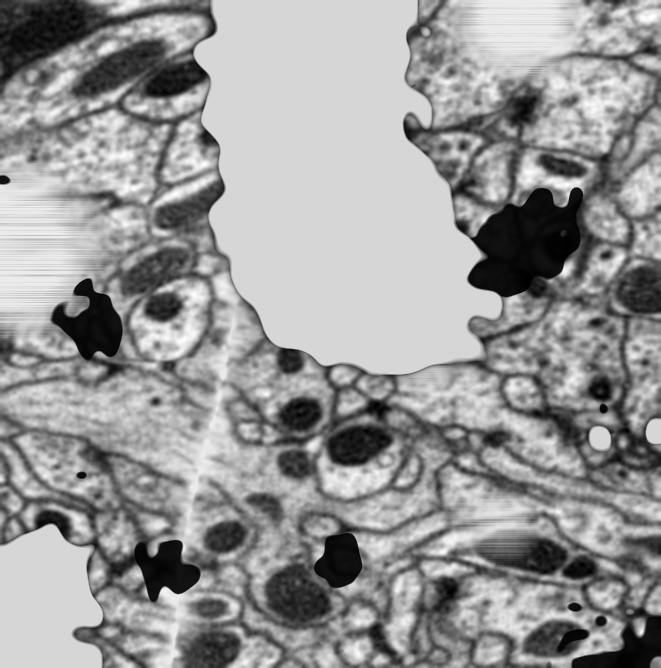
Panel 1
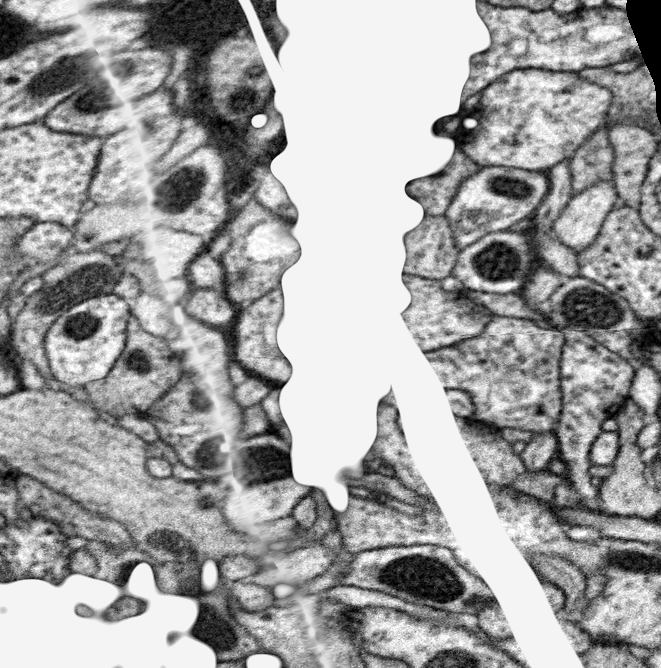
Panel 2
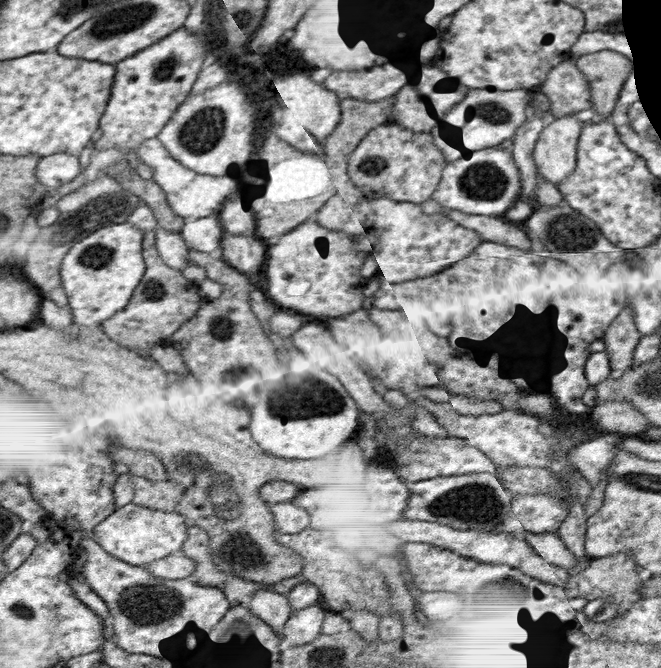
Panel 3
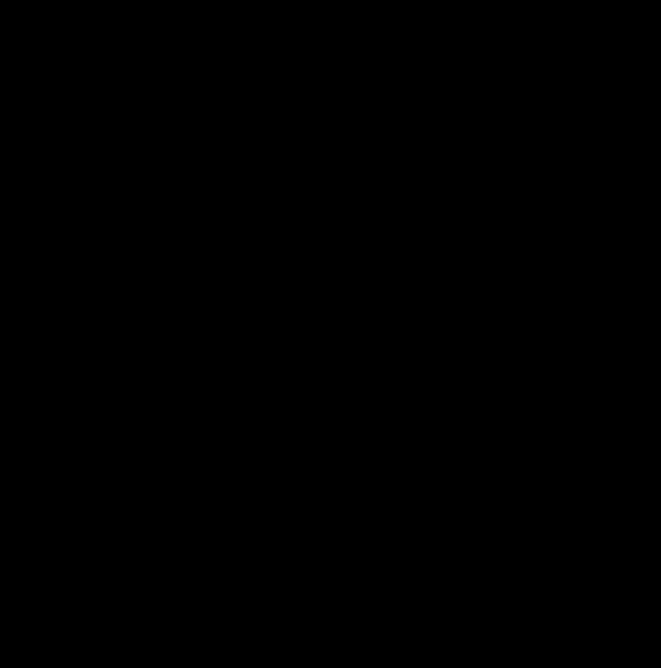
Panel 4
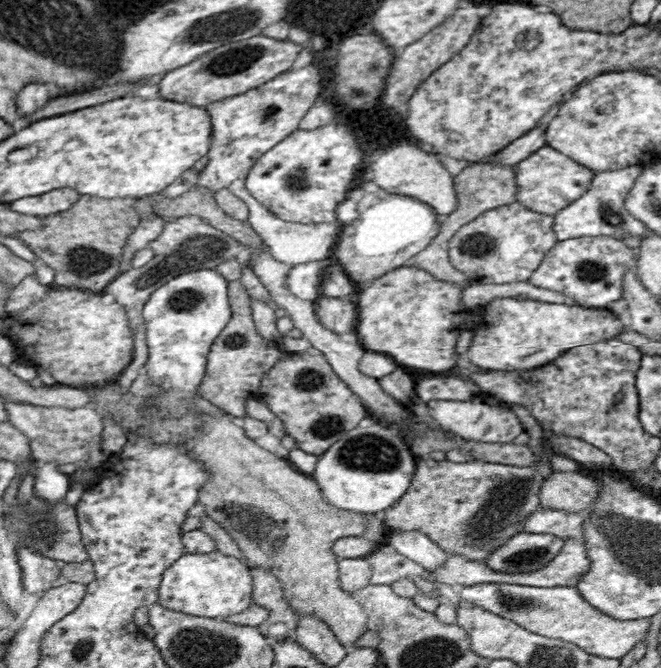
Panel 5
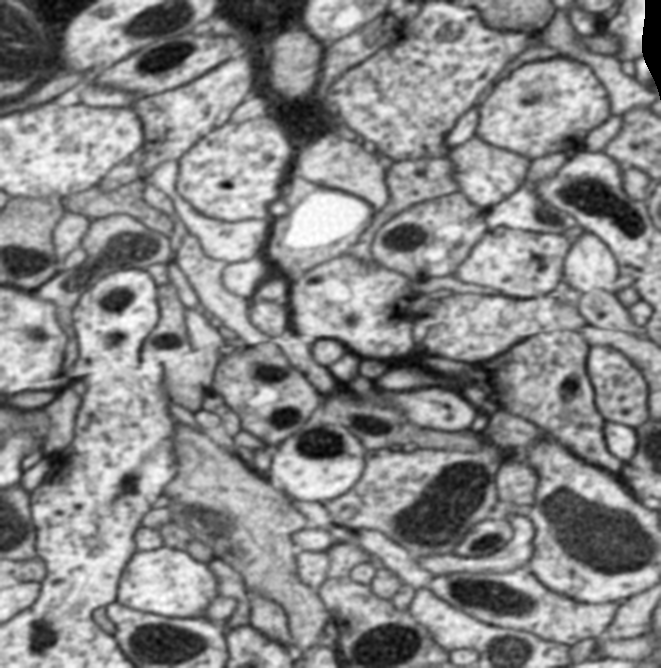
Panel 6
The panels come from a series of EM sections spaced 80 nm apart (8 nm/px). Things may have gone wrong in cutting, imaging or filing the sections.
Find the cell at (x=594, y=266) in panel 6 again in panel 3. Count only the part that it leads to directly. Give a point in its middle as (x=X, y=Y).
(x=555, y=155)

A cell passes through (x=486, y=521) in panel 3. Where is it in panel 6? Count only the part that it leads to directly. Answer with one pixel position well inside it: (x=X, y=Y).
(x=491, y=535)

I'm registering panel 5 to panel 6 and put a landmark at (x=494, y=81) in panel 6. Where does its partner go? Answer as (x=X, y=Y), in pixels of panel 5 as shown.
(x=571, y=89)

